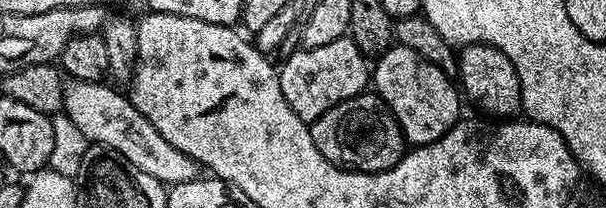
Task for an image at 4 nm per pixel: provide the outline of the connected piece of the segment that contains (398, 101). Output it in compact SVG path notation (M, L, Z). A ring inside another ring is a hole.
M402 46L388 48L373 64L374 91L395 115L404 141L411 146L441 138L460 119L461 96L456 85L451 84L454 84L452 77L446 76L436 64Z

